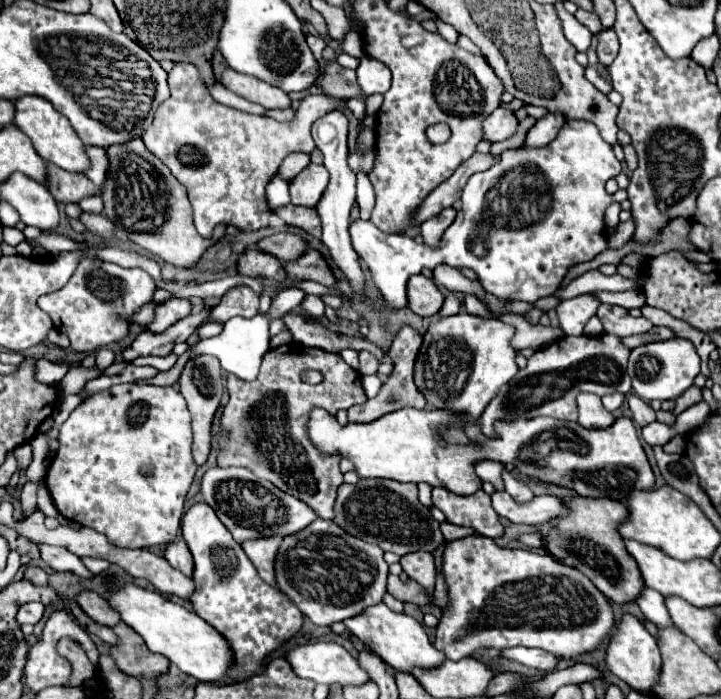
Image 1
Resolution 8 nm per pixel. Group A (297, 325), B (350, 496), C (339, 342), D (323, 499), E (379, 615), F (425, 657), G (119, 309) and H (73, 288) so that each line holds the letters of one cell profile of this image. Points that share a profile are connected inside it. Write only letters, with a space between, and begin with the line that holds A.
A C
B
D
E F
G H

